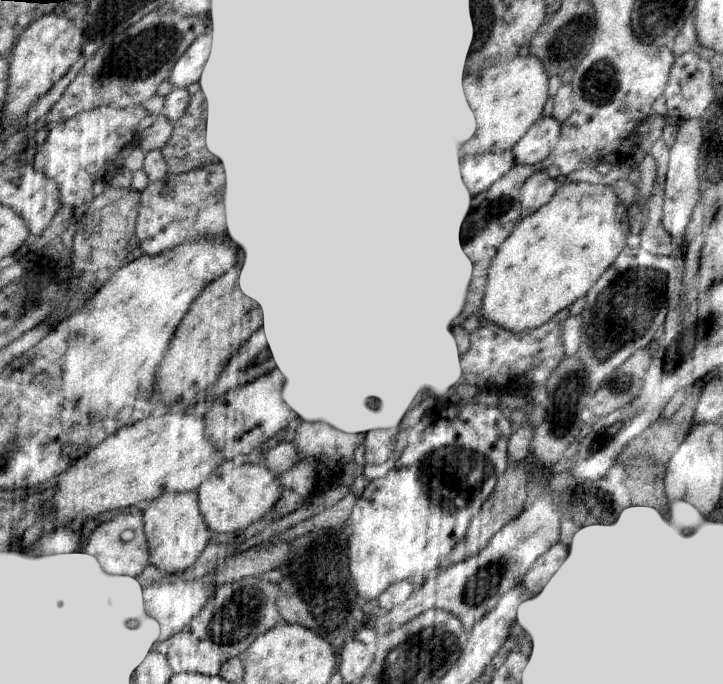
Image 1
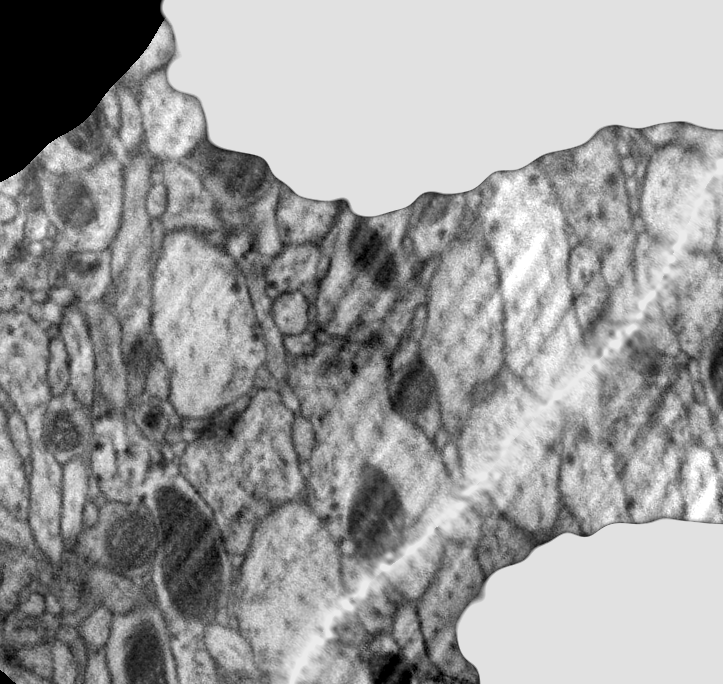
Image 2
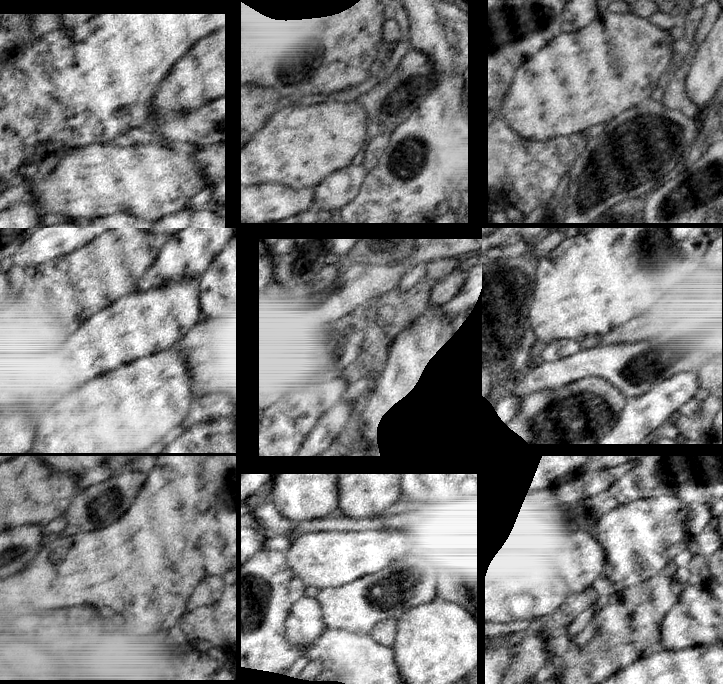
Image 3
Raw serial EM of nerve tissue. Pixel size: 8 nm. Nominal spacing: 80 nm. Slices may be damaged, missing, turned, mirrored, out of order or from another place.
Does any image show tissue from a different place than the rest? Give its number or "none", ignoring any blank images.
none

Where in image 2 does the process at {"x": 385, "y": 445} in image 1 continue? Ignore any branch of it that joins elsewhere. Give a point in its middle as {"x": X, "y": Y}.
{"x": 289, "y": 310}

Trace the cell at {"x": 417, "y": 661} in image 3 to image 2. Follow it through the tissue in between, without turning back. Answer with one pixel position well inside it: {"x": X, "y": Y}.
{"x": 181, "y": 103}

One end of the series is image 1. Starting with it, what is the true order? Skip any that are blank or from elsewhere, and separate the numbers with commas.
1, 3, 2

